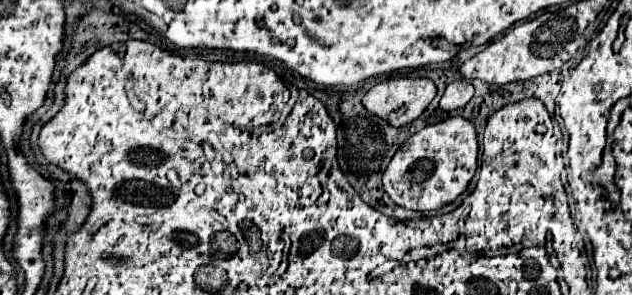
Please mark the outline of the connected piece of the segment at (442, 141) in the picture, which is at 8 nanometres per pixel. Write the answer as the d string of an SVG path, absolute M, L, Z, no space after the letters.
M456 115L414 133L392 157L382 181L390 199L412 211L438 211L468 189L478 167L478 139L474 125Z

